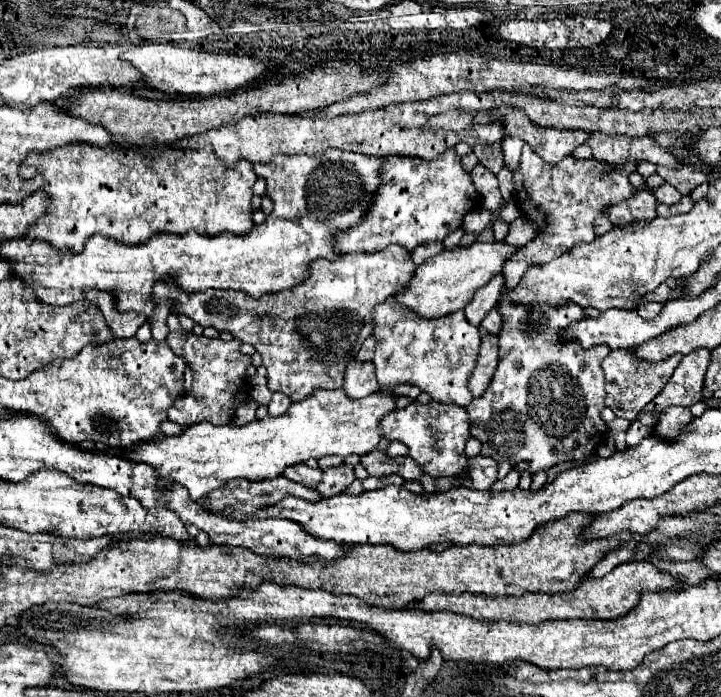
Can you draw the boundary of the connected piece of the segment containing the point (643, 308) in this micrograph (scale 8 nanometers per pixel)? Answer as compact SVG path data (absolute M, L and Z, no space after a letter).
M646 302L646 304L640 304L640 306L636 308L636 312L638 312L642 318L654 318L654 316L658 316L660 310L662 310L662 304L658 304L658 302Z

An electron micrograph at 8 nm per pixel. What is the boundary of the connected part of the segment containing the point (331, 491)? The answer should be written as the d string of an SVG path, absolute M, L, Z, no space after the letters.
M340 464L340 466L334 466L334 468L326 468L322 474L324 476L316 486L320 496L336 496L336 494L344 492L352 484L352 480L356 478L354 468L350 464Z

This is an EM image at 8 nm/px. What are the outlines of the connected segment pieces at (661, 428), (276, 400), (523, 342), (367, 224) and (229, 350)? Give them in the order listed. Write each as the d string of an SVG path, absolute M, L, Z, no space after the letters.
M686 406L666 408L666 412L660 414L654 432L662 432L662 436L670 436L670 432L678 432L678 428L682 428L682 424L686 424L686 420L692 420L692 418L694 416Z
M274 394L270 404L268 404L268 414L270 416L282 416L290 408L292 400L286 394Z
M502 300L498 310L504 318L502 332L498 336L498 368L486 392L466 406L470 416L470 432L482 442L482 456L490 456L496 462L508 460L512 466L518 462L528 462L530 474L550 470L560 462L586 462L596 454L602 438L608 432L604 420L600 418L606 394L604 372L600 364L610 354L610 348L596 346L586 352L574 342L554 344L554 336L558 336L566 324L586 316L580 306L568 304L562 308L546 308L544 304L538 304L538 308L522 308L522 304L510 304L508 300Z
M446 148L434 160L386 156L380 168L380 178L382 184L362 220L334 236L334 252L378 252L388 244L414 250L420 244L444 240L450 232L462 226L464 216L478 202L470 174L462 170L460 156L454 148Z
M168 316L170 334L166 338L168 346L186 358L186 364L192 370L192 388L182 400L176 400L174 406L168 410L168 420L180 426L194 424L198 420L206 420L210 424L228 424L232 410L246 400L246 380L244 370L250 366L250 356L240 352L240 340L224 342L220 338L204 338L192 332L182 330L178 324L178 316Z

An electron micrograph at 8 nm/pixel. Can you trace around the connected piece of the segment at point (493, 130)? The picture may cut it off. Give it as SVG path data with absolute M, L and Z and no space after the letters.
M494 120L490 122L490 144L494 142L500 142L504 140L506 134L504 134L504 120Z

